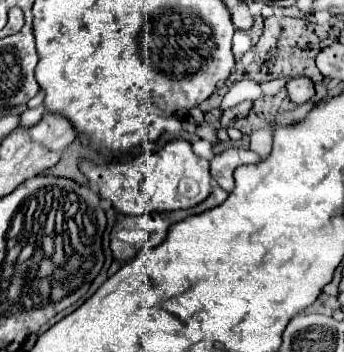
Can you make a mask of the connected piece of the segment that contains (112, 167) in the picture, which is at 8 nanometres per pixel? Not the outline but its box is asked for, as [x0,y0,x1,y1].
[79,138,213,216]

